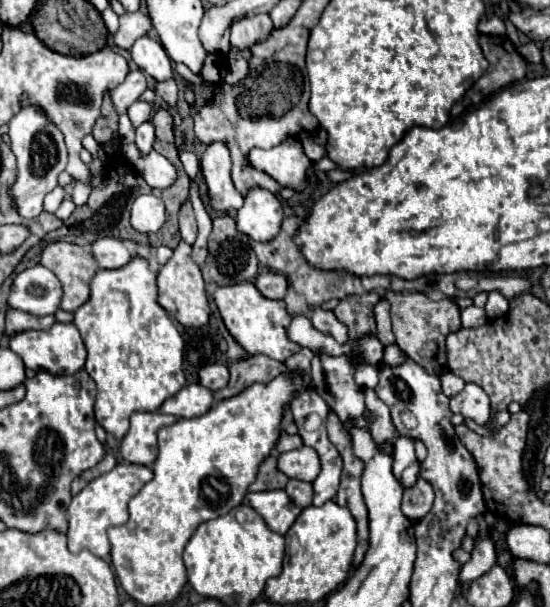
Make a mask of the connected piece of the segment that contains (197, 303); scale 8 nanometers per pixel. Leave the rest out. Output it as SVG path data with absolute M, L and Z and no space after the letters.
M184 240L176 246L174 256L158 272L158 304L172 318L176 318L182 326L188 326L188 328L200 328L210 318L210 306L208 306L202 272L196 266L196 262L192 260L192 246Z

